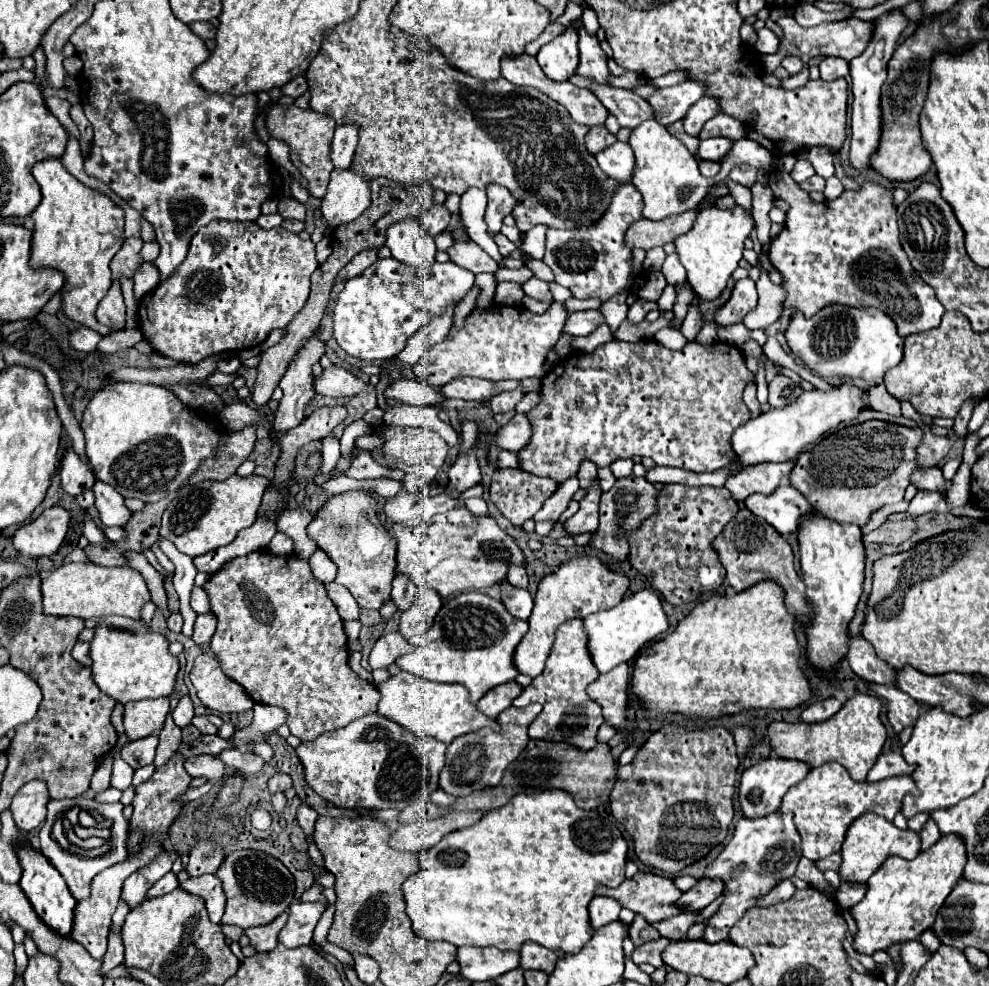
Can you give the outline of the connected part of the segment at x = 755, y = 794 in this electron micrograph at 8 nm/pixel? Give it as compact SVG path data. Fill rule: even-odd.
M776 755L752 765L750 769L746 769L742 773L742 781L740 781L740 787L738 787L738 793L740 793L738 801L740 801L742 815L752 819L752 817L764 817L768 813L778 811L780 801L786 795L786 791L790 787L794 787L796 783L800 783L806 777L808 771L810 771L810 767L806 763L782 759L782 757L776 757Z

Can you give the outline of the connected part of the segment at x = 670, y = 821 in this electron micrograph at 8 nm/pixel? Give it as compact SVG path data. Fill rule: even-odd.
M664 725L652 733L638 749L634 761L618 769L616 785L610 793L610 811L618 823L630 833L638 861L664 873L676 875L690 863L706 857L706 853L722 843L732 821L732 795L738 769L734 737L724 727L708 727L686 731L678 725Z

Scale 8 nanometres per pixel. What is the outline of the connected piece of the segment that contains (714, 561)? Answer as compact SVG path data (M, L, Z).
M666 485L658 495L658 513L648 517L630 537L630 563L658 589L666 603L682 605L698 601L724 583L724 567L712 549L712 541L736 515L738 503L726 487Z

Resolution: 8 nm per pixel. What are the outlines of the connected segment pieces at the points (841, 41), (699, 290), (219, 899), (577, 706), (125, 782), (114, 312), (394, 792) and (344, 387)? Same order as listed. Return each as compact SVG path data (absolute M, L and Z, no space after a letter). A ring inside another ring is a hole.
M780 17L778 19L778 25L784 27L784 37L782 37L780 49L774 55L764 55L763 68L765 73L771 74L778 65L781 65L784 57L788 57L788 55L800 57L805 63L802 71L782 81L781 87L788 90L796 89L808 82L808 62L812 57L818 57L818 55L824 55L824 57L842 57L842 59L846 59L850 63L854 57L858 57L868 47L868 41L872 41L872 29L874 29L874 23L872 21L862 21L862 19L856 19L856 17L846 19L846 21L822 23L820 27L812 27L812 29L798 27L798 23L794 21L794 17ZM862 25L866 25L866 27L862 27Z
M740 205L728 211L710 207L700 211L694 221L694 227L674 241L676 255L686 269L686 281L690 283L698 299L714 301L722 295L730 275L738 269L738 261L742 259L744 251L744 239L750 235L752 227L752 219Z
M200 875L196 879L186 879L180 881L178 887L186 889L192 895L198 895L204 899L206 909L208 909L208 917L212 923L220 923L222 915L224 915L224 905L226 905L226 895L222 889L222 883L216 875Z
M572 619L572 621L566 621L564 625L560 625L556 629L556 639L554 639L554 645L552 645L552 651L550 651L550 657L546 661L546 669L532 679L532 683L512 701L514 707L526 707L530 703L540 703L542 705L542 713L532 721L530 729L528 729L528 737L530 739L542 739L542 741L564 741L572 747L578 747L578 749L592 749L596 745L596 733L598 733L598 727L604 723L604 717L602 717L602 709L598 703L594 703L588 695L586 695L586 687L596 681L598 677L598 671L590 659L590 653L588 653L588 647L586 647L588 639L584 635L584 629L582 629L582 619Z
M120 751L114 753L114 769L112 769L112 787L124 791L132 785L132 773L134 769L128 767L126 761L122 761L120 757Z
M112 283L110 291L98 303L96 319L102 325L106 325L110 329L116 329L116 331L120 331L120 329L126 327L126 307L124 307L124 301L122 301L120 283Z
M378 713L360 717L342 729L324 733L314 741L300 743L296 747L296 755L304 765L306 783L326 801L346 809L404 809L416 799L430 797L430 793L438 789L438 773L444 767L444 751L446 745L440 741L416 737Z
M328 367L322 369L320 377L314 377L314 391L318 395L328 395L336 399L350 399L362 391L372 391L374 387L370 383L364 383L362 379L356 379L352 373L348 373L342 367Z

